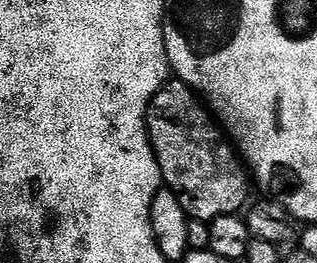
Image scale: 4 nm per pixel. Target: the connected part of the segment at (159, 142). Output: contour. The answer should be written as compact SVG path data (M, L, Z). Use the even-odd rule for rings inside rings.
M168 79L163 89L151 99L151 110L147 113L147 132L155 147L159 168L163 171L163 184L179 195L179 201L185 206L192 221L210 222L222 216L242 213L248 207L252 199L251 184L253 188L253 176L248 165L221 127L220 121L213 115L212 109L201 99L200 93L189 87L184 80Z

